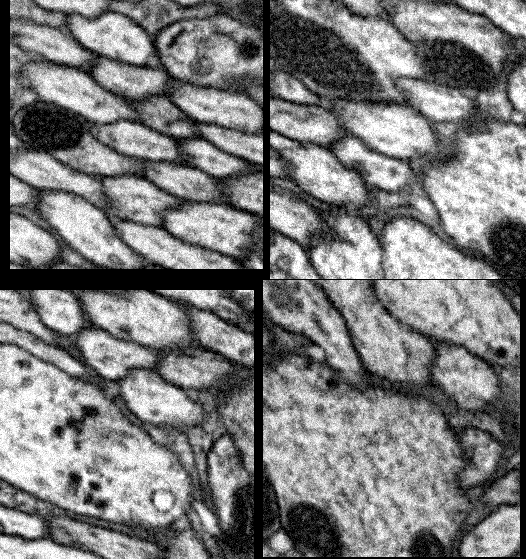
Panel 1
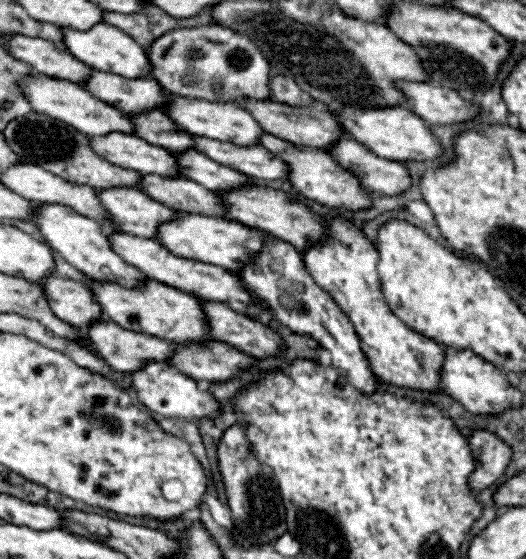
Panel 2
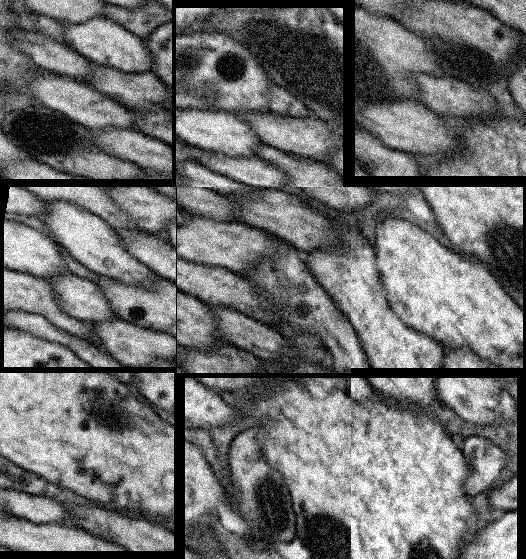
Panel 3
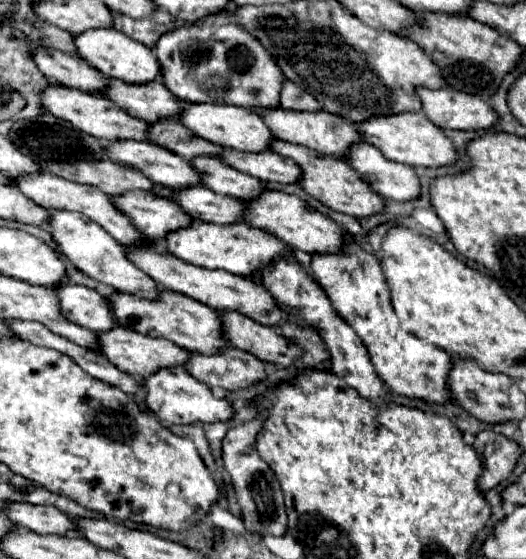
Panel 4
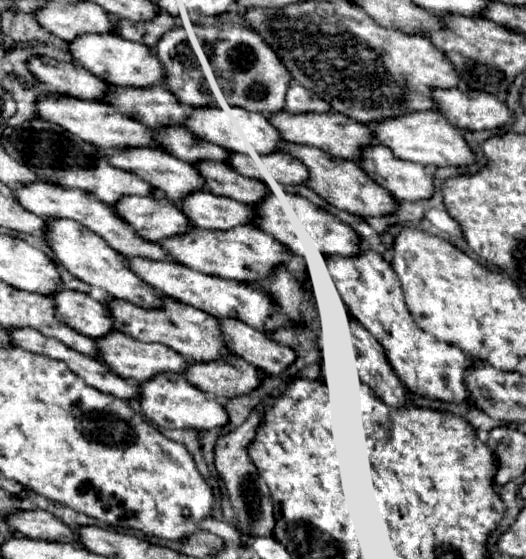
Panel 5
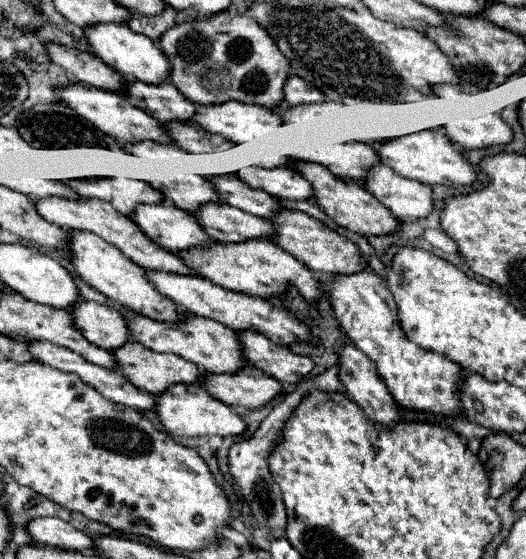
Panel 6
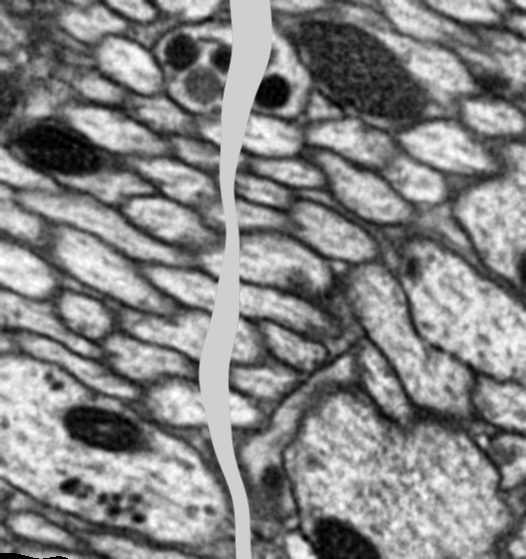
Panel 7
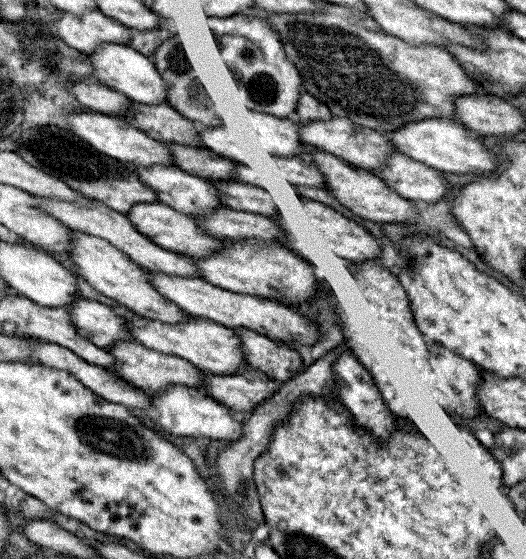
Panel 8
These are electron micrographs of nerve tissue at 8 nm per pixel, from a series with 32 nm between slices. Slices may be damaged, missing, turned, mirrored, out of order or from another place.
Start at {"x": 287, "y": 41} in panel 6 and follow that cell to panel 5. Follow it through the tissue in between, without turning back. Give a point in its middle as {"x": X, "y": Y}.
{"x": 371, "y": 72}

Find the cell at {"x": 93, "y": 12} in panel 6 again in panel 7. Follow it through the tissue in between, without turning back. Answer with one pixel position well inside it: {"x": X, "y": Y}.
{"x": 91, "y": 26}

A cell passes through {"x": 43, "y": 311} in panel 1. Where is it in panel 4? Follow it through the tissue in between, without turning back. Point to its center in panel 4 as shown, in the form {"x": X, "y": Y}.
{"x": 86, "y": 307}

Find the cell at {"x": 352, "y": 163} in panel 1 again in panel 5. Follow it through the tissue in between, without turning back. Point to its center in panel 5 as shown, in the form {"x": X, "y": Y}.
{"x": 406, "y": 181}

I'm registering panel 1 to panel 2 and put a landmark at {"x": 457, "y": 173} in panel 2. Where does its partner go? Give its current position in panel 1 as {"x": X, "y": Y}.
{"x": 464, "y": 172}

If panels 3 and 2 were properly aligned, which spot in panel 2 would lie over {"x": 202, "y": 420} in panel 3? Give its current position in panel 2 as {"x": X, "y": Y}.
{"x": 193, "y": 415}

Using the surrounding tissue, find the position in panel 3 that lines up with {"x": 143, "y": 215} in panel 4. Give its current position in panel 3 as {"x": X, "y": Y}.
{"x": 146, "y": 209}

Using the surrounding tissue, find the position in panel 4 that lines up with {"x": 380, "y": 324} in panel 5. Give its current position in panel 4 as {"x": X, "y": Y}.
{"x": 368, "y": 328}

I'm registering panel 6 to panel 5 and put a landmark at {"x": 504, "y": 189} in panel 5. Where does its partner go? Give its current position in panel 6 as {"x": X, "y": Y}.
{"x": 496, "y": 206}

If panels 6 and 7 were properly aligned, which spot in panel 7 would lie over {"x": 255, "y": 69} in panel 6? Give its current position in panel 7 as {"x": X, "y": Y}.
{"x": 274, "y": 78}

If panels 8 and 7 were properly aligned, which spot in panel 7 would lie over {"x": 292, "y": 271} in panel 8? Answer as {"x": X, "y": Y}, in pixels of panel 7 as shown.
{"x": 311, "y": 266}

